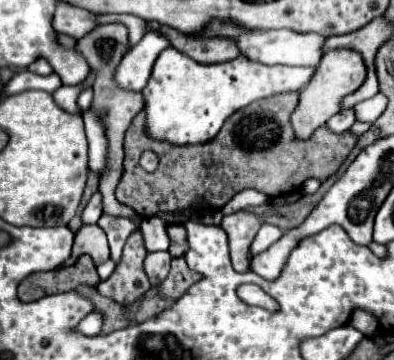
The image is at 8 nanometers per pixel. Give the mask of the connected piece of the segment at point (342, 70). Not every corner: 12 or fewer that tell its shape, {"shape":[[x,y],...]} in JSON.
{"shape":[[356,51],[324,53],[290,117],[308,139],[366,79]]}

